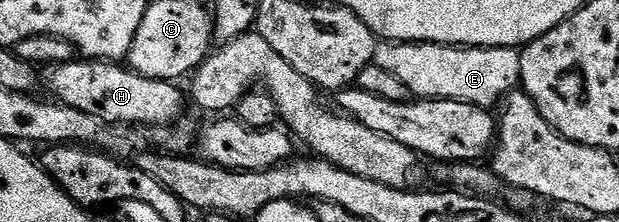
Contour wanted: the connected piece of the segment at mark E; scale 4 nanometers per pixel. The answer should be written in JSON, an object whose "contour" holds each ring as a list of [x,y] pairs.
{"contour":[[[409,42],[379,43],[373,64],[388,74],[396,74],[404,86],[408,86],[411,97],[423,100],[455,100],[479,106],[491,106],[503,99],[506,93],[519,87],[521,51],[517,48],[468,48],[449,44],[411,44]]]}

